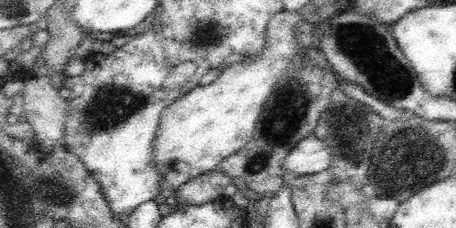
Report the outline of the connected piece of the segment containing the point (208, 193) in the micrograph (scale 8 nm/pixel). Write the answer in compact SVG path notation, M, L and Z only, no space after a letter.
M216 168L183 183L177 188L175 197L179 201L179 206L209 203L222 195L221 193L225 189L225 185L229 185L229 181L231 179L219 168Z

